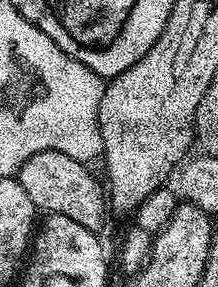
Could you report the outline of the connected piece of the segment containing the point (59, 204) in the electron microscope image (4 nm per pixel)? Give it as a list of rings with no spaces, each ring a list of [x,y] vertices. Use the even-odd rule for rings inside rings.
[[[41,150],[25,158],[17,171],[21,190],[29,194],[29,202],[43,214],[65,214],[85,226],[90,232],[98,233],[103,224],[103,215],[109,212],[109,200],[105,190],[95,184],[93,177],[87,173],[84,161],[69,158],[57,150]]]

